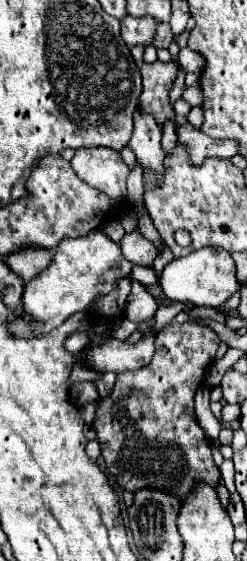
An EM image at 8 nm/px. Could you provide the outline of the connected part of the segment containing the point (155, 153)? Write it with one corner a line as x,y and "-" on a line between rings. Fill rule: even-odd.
138,108
134,114
134,134
128,146
132,148
144,170
156,172
158,178
162,178
164,174
162,160
166,156
160,146
160,140
162,140
162,126
154,120
154,116
142,114

